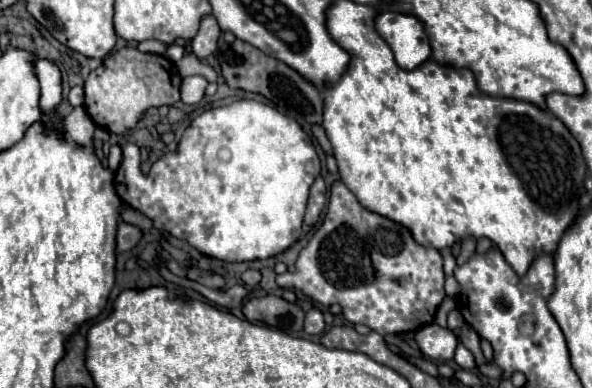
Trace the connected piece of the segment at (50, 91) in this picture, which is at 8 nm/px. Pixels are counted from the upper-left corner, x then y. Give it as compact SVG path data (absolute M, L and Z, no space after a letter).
M37 59L35 69L41 81L41 109L51 111L61 103L61 73L47 59Z

